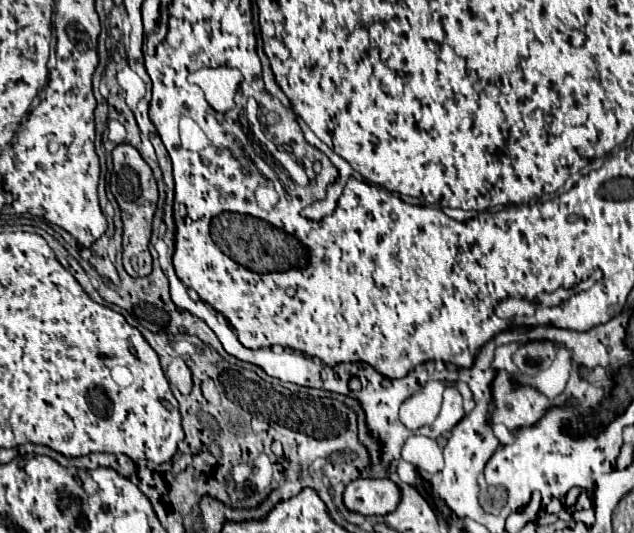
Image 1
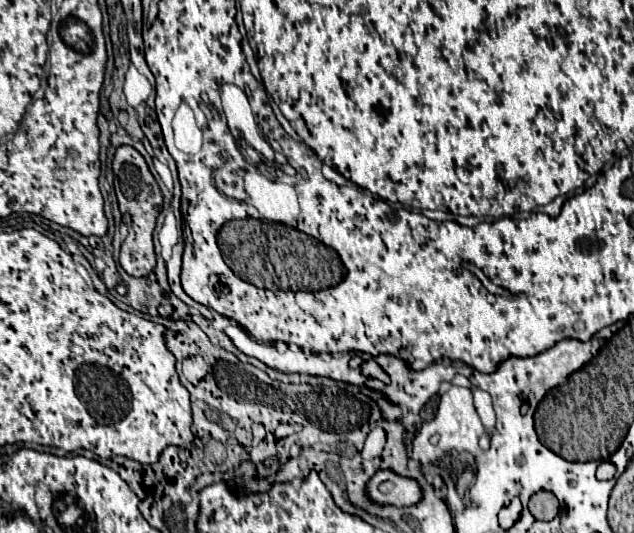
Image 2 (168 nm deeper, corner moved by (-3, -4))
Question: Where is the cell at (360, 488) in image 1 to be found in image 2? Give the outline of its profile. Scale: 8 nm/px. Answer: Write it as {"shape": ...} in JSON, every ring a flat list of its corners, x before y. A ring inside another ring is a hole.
{"shape":[[379,470,369,482,365,492,371,502,393,504,393,506,413,506,421,500,419,484,411,478,401,478,391,470]]}

